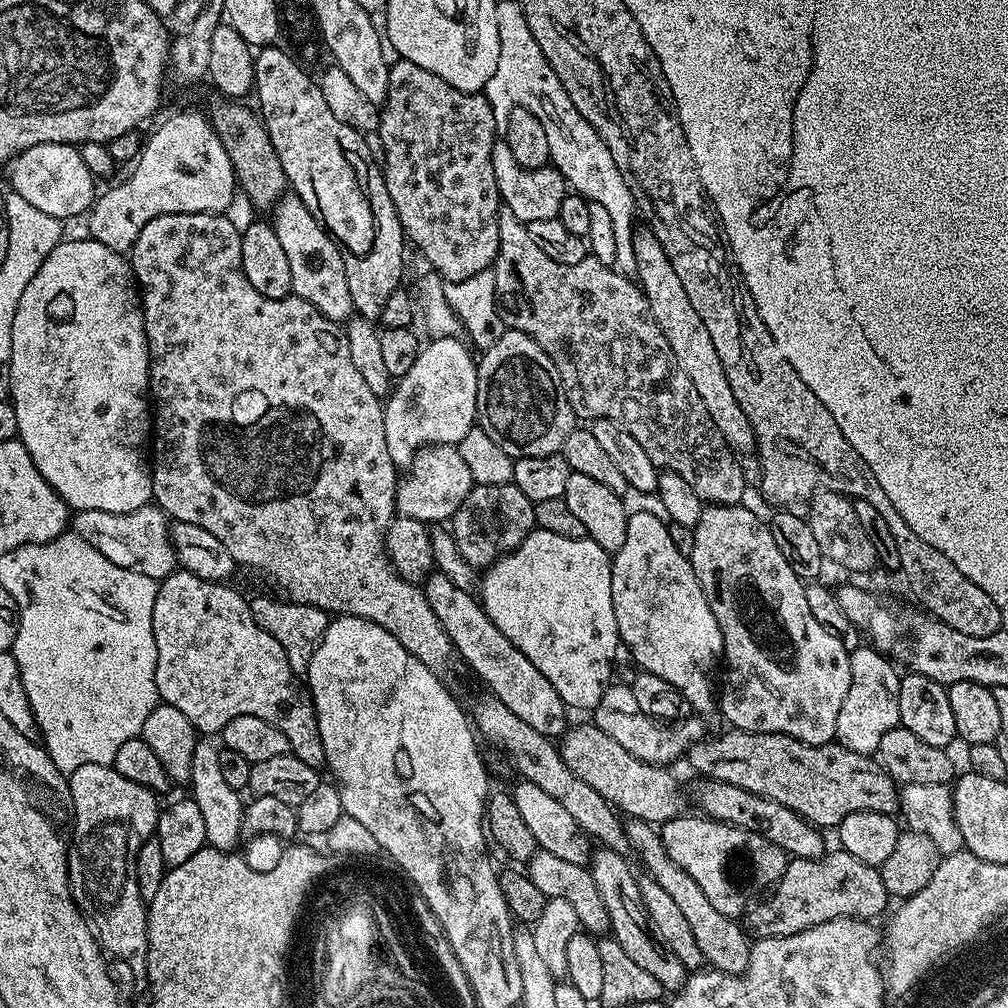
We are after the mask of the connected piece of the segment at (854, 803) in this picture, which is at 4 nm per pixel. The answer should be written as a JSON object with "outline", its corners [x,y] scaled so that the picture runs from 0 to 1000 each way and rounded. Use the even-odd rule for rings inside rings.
{"outline":[[[722,724],[705,738],[699,732],[688,737],[681,755],[698,772],[736,780],[744,788],[759,790],[788,804],[814,823],[832,822],[839,808],[851,804],[893,806],[893,782],[890,775],[865,750],[856,750],[828,736],[797,738],[780,728]]]}

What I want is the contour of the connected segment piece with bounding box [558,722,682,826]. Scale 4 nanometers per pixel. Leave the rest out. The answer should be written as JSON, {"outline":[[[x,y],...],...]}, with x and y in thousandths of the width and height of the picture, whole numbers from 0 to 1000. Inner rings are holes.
{"outline":[[[590,717],[575,718],[572,722],[564,721],[555,731],[554,741],[556,751],[560,753],[562,760],[565,760],[570,770],[577,772],[581,780],[589,780],[589,784],[593,784],[593,788],[597,788],[597,792],[601,792],[608,803],[616,807],[619,805],[620,811],[654,819],[659,814],[676,809],[675,782],[671,779],[670,772],[663,767],[666,765],[662,761],[642,758],[629,752],[625,744],[617,744],[617,740],[609,736],[609,732],[597,728]]]}

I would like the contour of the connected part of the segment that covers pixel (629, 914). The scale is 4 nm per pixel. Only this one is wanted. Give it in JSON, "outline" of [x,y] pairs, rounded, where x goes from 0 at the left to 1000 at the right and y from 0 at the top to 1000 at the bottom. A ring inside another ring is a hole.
{"outline":[[[598,839],[592,840],[585,849],[585,864],[589,879],[593,879],[593,887],[603,901],[605,929],[611,933],[613,938],[617,938],[622,949],[656,976],[660,985],[670,985],[678,980],[681,963],[677,954],[663,939],[653,935],[652,930],[646,924],[638,925],[637,922],[631,921],[631,900],[633,903],[637,896],[632,870],[623,866],[623,857],[619,852],[616,846]]]}

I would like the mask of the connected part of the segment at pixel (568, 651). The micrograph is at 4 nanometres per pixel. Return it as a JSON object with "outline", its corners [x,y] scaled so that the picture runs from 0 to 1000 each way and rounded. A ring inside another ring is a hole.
{"outline":[[[529,526],[510,547],[496,553],[479,568],[474,595],[494,625],[546,675],[564,703],[589,704],[593,700],[597,688],[608,678],[607,658],[611,642],[617,639],[609,613],[607,557],[597,542],[584,535],[554,534],[554,530]]]}

